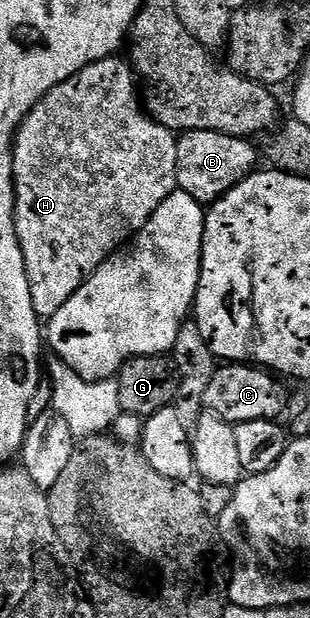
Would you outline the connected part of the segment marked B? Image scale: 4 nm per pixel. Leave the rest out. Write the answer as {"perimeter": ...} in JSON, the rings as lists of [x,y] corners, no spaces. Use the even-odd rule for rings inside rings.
{"perimeter":[[[185,131],[177,138],[178,165],[176,166],[176,186],[190,193],[194,201],[201,205],[211,205],[221,199],[234,185],[238,185],[247,175],[257,170],[257,148],[251,147],[248,139],[239,139],[217,131]]]}

